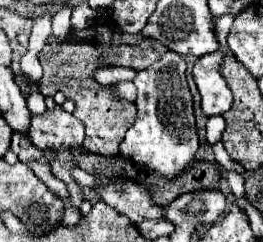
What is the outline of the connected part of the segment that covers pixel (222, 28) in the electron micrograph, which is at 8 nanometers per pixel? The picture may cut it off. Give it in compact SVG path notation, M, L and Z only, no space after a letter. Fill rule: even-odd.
M219 16L219 18L213 18L215 20L215 34L217 34L217 40L219 40L219 46L225 48L225 40L227 40L227 34L229 34L229 28L233 24L233 16Z

